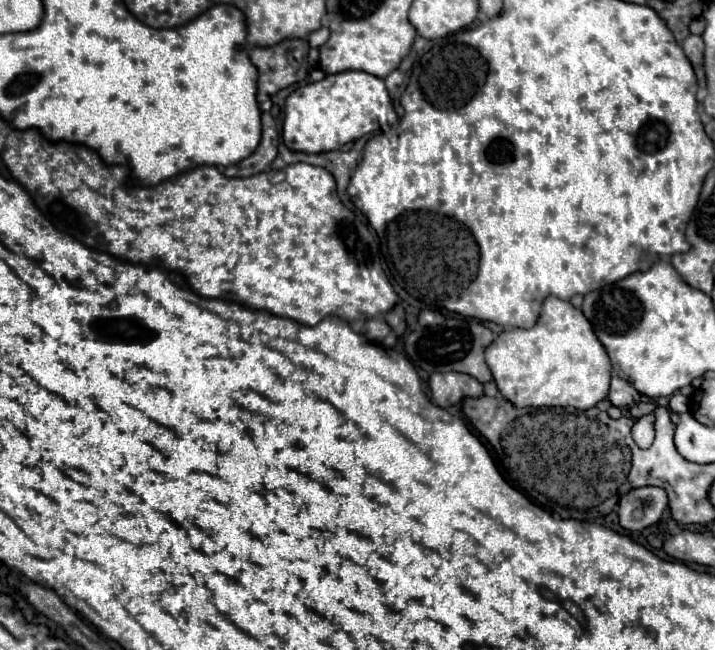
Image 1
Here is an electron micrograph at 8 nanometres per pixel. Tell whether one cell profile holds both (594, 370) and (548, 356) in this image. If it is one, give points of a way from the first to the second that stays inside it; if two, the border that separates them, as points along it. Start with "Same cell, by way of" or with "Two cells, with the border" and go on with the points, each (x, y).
Same cell, by way of (571, 366)

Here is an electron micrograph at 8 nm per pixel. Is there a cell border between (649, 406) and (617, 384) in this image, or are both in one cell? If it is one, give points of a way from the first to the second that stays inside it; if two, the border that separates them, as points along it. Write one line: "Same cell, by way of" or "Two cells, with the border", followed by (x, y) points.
Two cells, with the border (626, 411), (631, 406), (633, 406), (633, 404), (640, 402), (643, 398)

